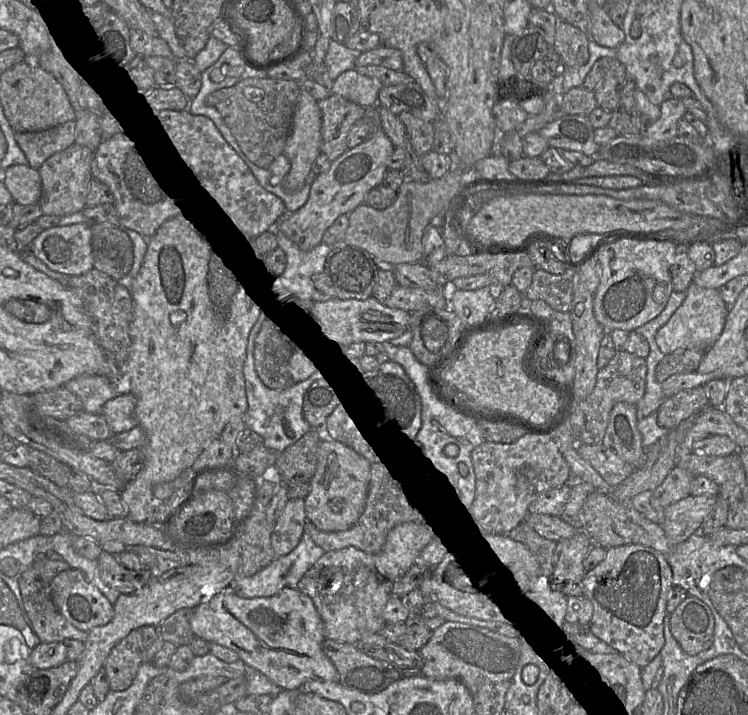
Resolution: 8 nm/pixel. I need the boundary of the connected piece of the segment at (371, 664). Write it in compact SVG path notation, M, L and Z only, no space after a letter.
M325 639L322 649L336 668L338 682L345 687L375 694L402 678L399 667L368 656L359 646Z

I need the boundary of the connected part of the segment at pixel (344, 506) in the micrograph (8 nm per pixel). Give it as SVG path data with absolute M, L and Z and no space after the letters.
M323 438L317 450L316 471L309 481L310 491L304 499L306 520L324 532L350 529L365 509L373 466L344 444Z

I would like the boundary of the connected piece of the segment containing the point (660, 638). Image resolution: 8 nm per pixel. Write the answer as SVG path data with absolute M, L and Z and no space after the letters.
M638 544L609 548L605 559L594 569L586 572L581 581L583 594L593 606L593 614L587 631L609 645L628 662L640 668L648 665L664 645L663 620L670 589L673 587L672 570L666 555Z

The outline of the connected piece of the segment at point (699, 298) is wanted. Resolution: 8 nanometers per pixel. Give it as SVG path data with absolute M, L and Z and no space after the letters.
M692 282L683 303L668 322L661 327L655 337L660 350L671 354L677 350L709 349L720 337L730 308L724 302L720 290L704 288Z

